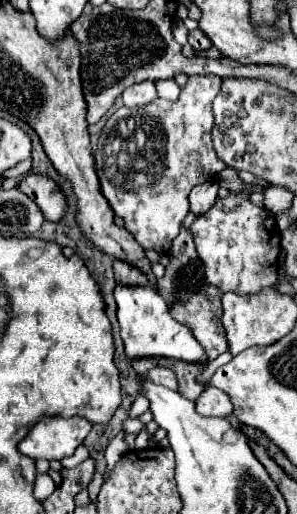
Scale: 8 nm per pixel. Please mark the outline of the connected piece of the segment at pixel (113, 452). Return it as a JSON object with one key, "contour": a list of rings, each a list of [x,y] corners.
{"contour":[[[121,431],[121,433],[109,443],[109,447],[105,449],[105,459],[107,459],[107,469],[105,469],[105,473],[103,473],[103,479],[105,479],[105,481],[109,479],[111,471],[113,471],[115,465],[117,465],[117,461],[119,461],[119,459],[123,457],[123,453],[127,451],[127,445],[125,445],[123,437],[125,437],[125,433]]]}

